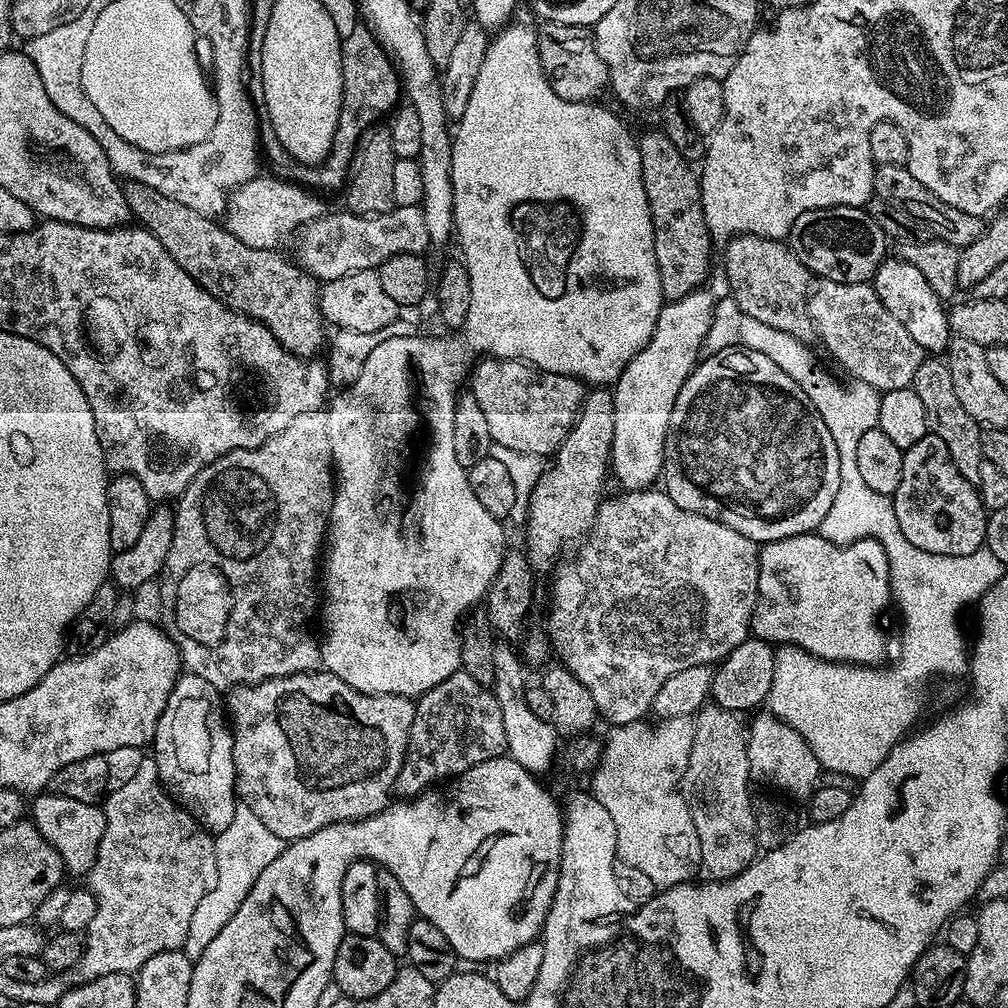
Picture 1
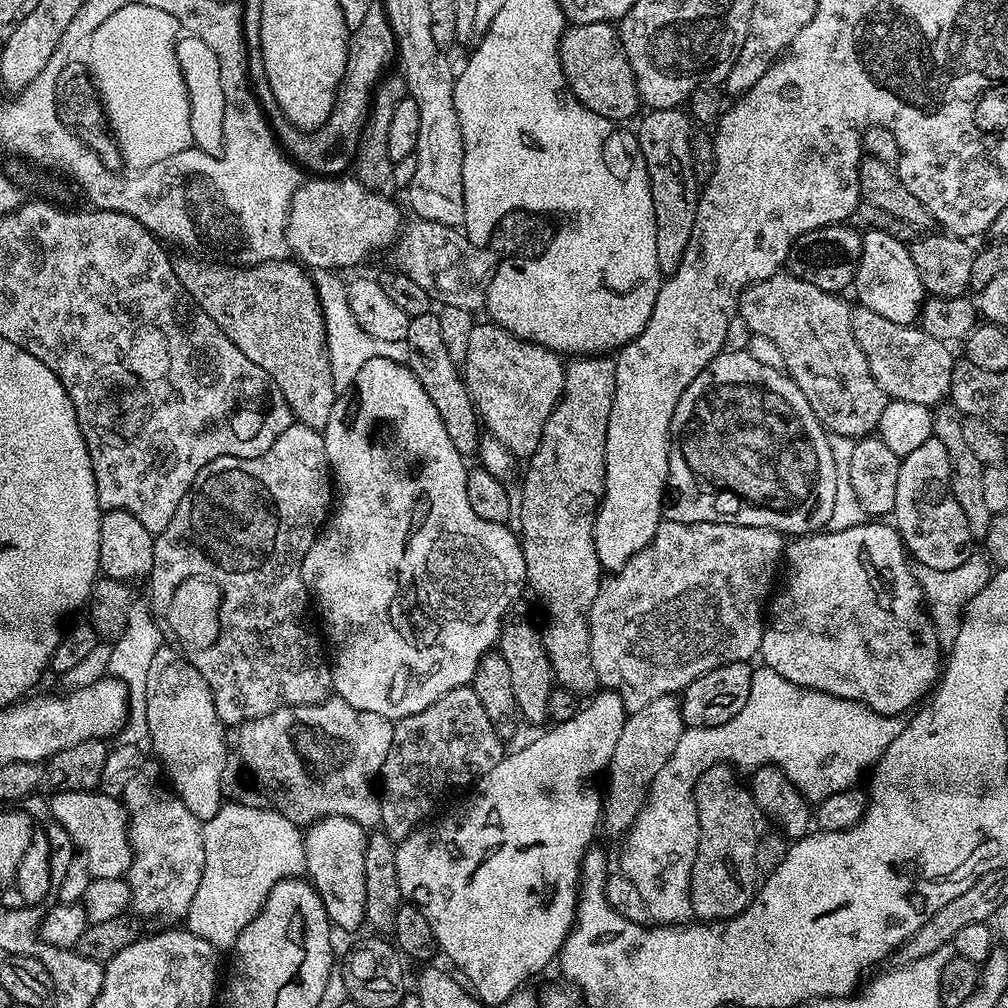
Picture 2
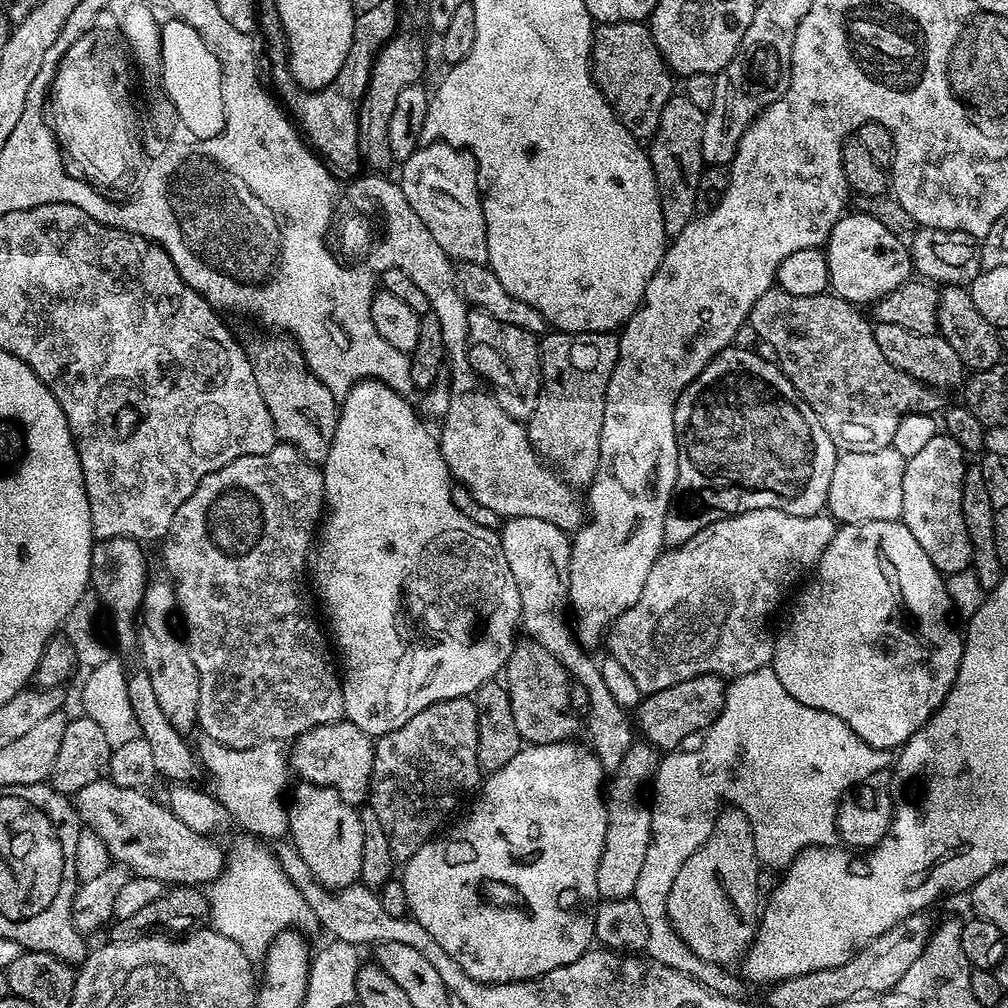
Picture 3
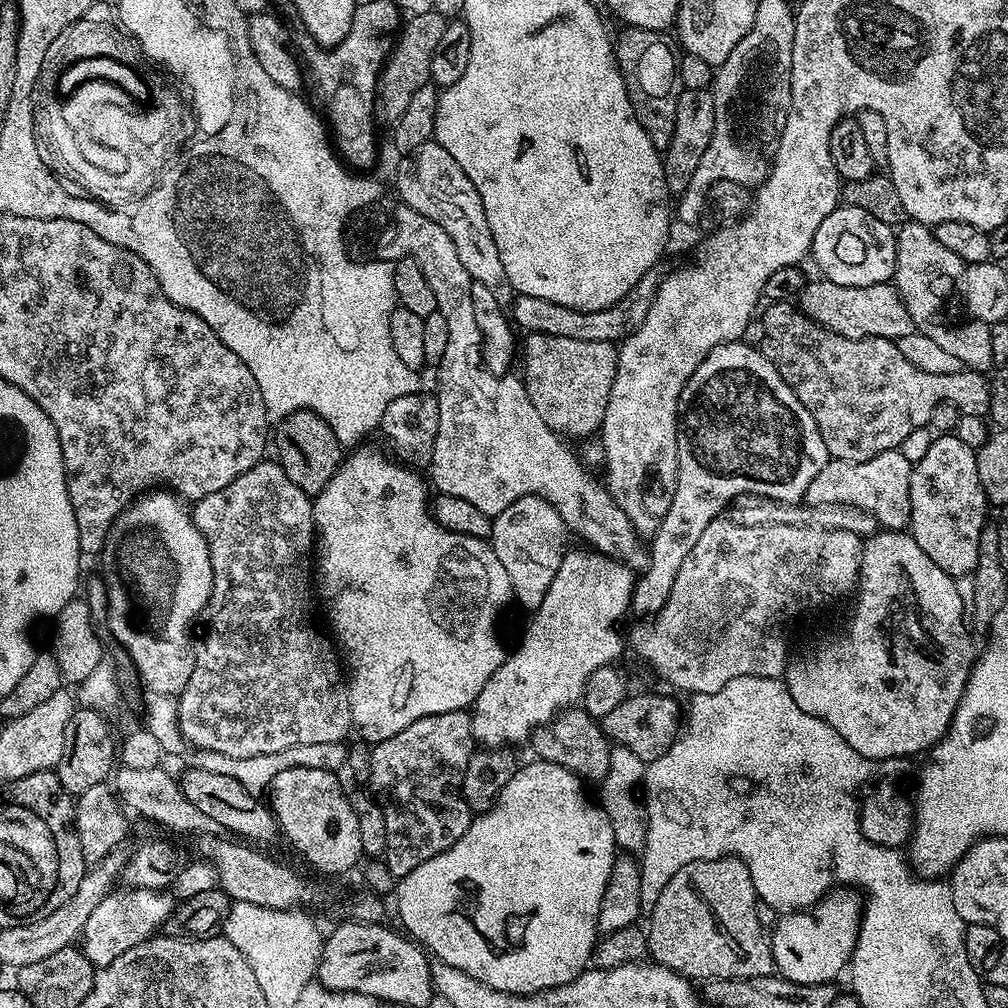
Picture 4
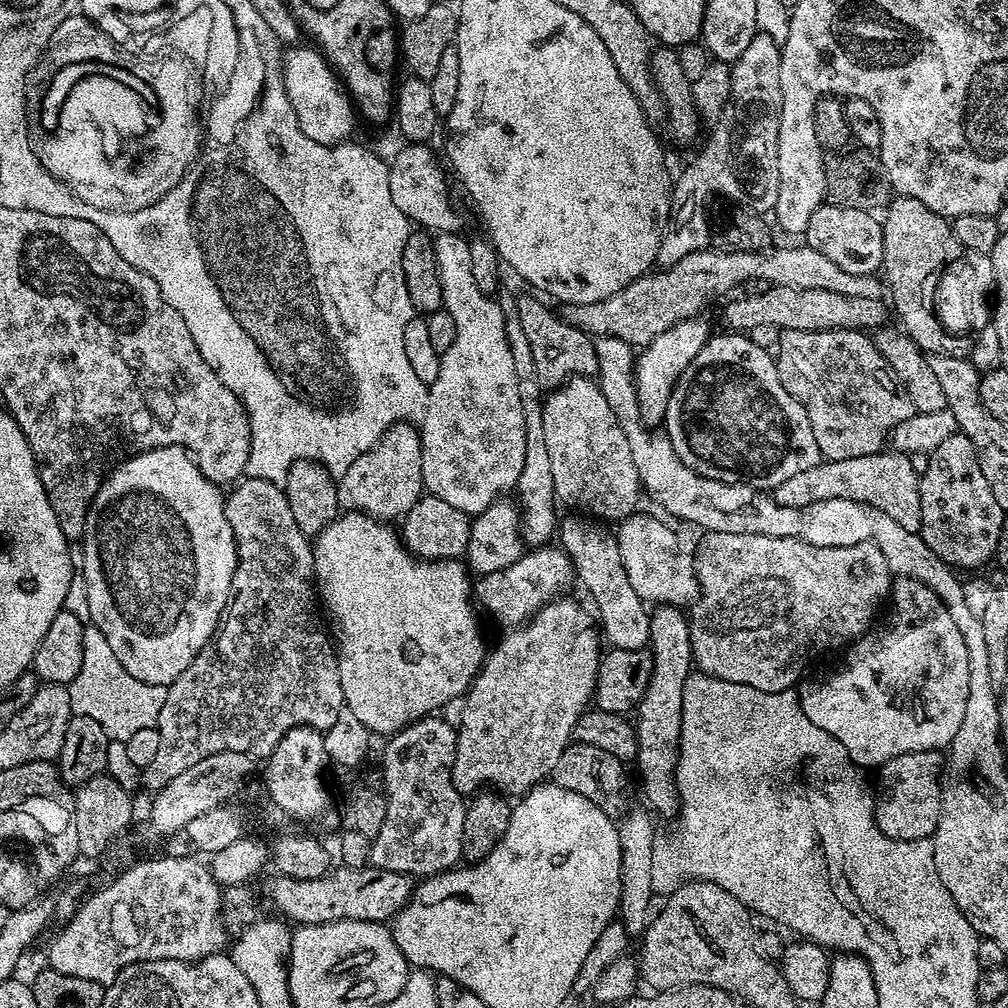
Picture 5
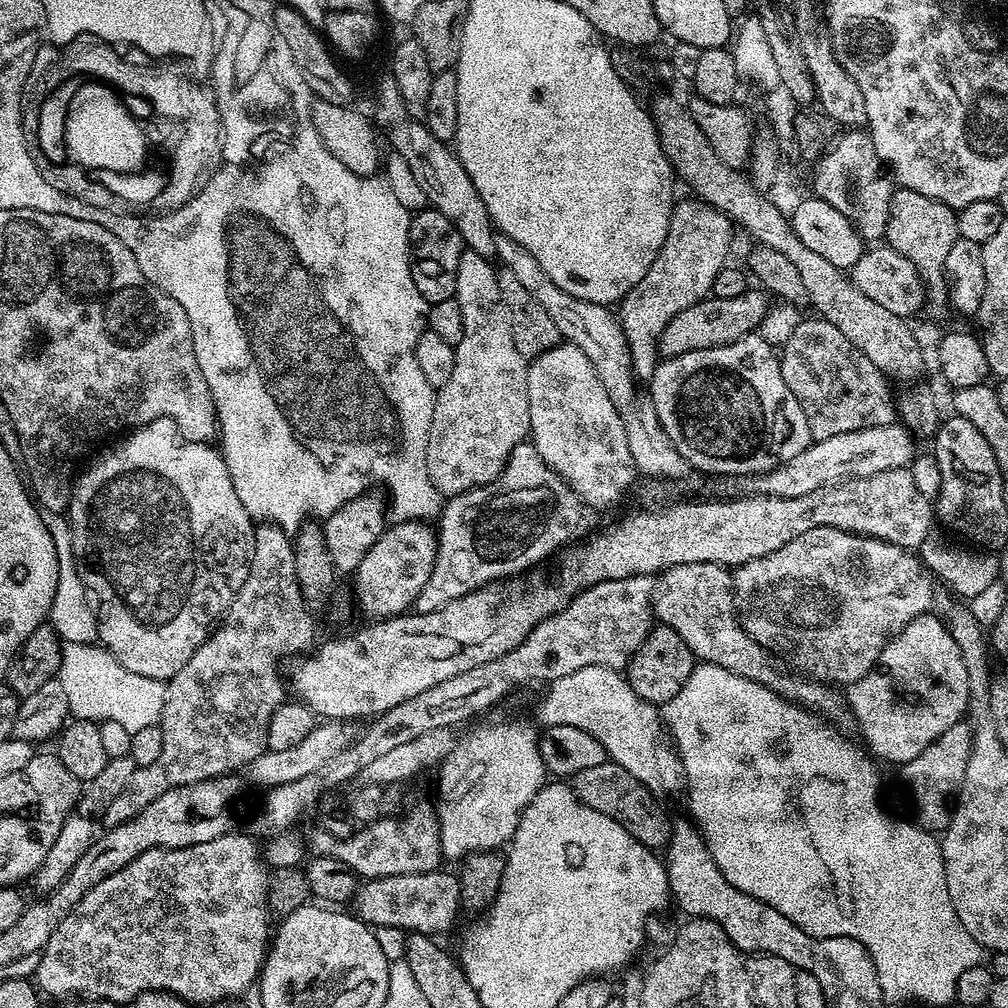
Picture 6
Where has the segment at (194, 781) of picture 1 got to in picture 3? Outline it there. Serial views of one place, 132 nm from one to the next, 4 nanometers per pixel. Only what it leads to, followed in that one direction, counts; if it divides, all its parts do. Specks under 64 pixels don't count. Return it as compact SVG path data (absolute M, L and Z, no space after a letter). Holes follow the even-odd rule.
M153 579L144 589L145 605L142 609L142 619L138 624L138 656L144 659L143 669L147 671L150 686L154 688L154 695L158 698L158 706L164 708L164 714L170 720L170 726L174 726L181 734L188 734L191 728L197 727L198 686L200 685L198 670L194 666L194 660L190 658L190 650L182 639L181 633L177 629L175 632L171 622L168 621L177 611L176 594L173 585L167 579L164 580Z

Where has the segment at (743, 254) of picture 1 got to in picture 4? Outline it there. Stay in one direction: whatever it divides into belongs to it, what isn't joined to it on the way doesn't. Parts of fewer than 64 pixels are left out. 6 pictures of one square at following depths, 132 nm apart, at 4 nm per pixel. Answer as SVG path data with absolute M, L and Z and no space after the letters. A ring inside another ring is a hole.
M772 302L767 307L762 312L765 334L774 338L778 346L778 367L782 378L790 390L794 390L798 402L810 410L810 418L814 418L814 426L818 426L818 434L822 434L822 442L826 442L826 450L833 460L866 462L866 458L897 451L914 430L931 425L932 415L939 404L953 404L961 416L984 418L990 413L992 385L983 372L961 367L954 374L930 374L926 370L918 370L914 362L907 360L902 350L898 350L895 340L842 338L842 334L834 334L811 320L795 303Z

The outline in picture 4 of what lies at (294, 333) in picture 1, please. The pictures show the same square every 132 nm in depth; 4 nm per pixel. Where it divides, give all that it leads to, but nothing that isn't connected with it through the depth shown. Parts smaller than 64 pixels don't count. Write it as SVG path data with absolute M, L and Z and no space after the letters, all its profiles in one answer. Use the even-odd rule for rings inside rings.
M291 412L289 416L279 421L280 429L274 432L275 455L282 470L286 470L286 478L298 486L307 496L316 497L334 478L334 474L340 469L342 463L342 446L338 438L334 438L334 430L318 414L309 412ZM280 455L280 456L279 456Z

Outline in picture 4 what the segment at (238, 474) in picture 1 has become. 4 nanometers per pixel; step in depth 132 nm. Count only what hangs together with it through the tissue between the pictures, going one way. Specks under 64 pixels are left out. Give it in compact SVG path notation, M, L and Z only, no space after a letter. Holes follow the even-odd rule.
M268 458L255 464L246 474L234 478L230 486L222 486L222 490L214 490L214 494L206 494L206 498L195 501L191 509L192 521L198 526L202 538L206 538L210 550L210 566L212 567L212 595L210 597L210 613L212 621L208 624L208 633L204 636L204 653L196 658L194 674L188 676L186 690L178 697L178 722L181 734L193 749L208 751L211 754L229 755L230 758L244 759L255 755L268 755L286 750L292 746L303 746L306 743L338 743L347 741L348 731L354 725L350 714L350 698L345 673L342 671L342 660L334 647L316 629L312 621L312 600L314 604L314 525L312 523L313 497L307 496L290 478L286 478L286 470L275 459Z

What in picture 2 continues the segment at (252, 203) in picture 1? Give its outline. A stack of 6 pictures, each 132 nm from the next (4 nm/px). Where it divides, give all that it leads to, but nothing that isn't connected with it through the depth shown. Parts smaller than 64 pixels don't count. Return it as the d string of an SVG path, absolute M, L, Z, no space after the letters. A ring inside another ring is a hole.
M355 178L305 179L292 195L292 204L288 207L286 235L291 255L301 265L312 270L344 270L340 268L352 268L355 264L362 263L371 252L389 249L402 231L400 208L390 197L391 195L362 186Z

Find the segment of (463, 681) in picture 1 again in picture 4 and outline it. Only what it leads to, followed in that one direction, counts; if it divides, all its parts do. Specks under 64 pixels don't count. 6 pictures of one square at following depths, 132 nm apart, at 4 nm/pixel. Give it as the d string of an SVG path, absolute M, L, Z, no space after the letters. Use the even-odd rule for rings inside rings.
M467 711L430 714L426 718L418 718L418 722L410 722L410 726L406 726L406 730L398 730L398 734L394 734L390 738L375 741L371 748L372 757L368 760L369 786L367 785L367 787L370 789L371 795L379 799L380 809L386 818L386 850L382 859L387 864L390 874L399 878L410 874L410 870L418 870L422 866L422 862L430 862L430 858L434 858L434 854L442 854L442 850L450 850L450 846L454 846L454 842L458 842L458 838L462 838L462 834L466 834L466 830L472 825L474 813L469 810L468 803L464 801L462 794L462 778L466 774L466 766L474 751L472 717Z

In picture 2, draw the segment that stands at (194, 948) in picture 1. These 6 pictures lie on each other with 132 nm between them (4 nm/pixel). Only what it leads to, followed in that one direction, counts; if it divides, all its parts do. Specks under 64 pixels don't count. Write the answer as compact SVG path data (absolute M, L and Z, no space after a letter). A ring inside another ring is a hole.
M257 789L242 791L238 800L242 804L226 802L214 818L203 821L206 866L186 917L187 931L206 938L218 950L235 949L238 934L260 913L278 881L299 877L305 871L301 825L271 806L256 808L266 802Z

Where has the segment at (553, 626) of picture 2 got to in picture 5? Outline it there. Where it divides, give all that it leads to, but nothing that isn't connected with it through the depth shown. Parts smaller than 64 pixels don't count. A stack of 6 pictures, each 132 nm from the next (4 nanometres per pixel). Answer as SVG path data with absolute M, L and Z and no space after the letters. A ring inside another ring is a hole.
M517 295L516 309L518 322L522 322L522 330L526 333L526 338L530 342L530 351L534 354L534 370L541 389L556 389L573 374L595 373L596 346L593 339L581 328L567 324L557 313L555 316L543 304L545 303L543 299L532 296Z

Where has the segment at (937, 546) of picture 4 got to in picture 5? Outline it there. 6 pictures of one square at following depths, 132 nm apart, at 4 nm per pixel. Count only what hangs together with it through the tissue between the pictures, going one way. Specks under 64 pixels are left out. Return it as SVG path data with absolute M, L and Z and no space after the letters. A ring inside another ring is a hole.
M956 432L931 452L929 466L925 473L920 474L920 497L922 498L920 537L926 542L926 546L930 546L930 550L934 550L934 554L938 554L938 558L942 558L942 562L946 562L953 570L961 570L960 568L976 568L972 570L980 570L983 564L991 565L993 563L998 550L998 534L1002 530L1002 518L1005 516L1005 512L1002 510L1002 506L998 506L998 501L994 499L994 494L990 490L990 482L986 482L986 477L982 475L982 466L978 466L978 454L974 450L974 442L970 442L970 438L966 438L963 432Z

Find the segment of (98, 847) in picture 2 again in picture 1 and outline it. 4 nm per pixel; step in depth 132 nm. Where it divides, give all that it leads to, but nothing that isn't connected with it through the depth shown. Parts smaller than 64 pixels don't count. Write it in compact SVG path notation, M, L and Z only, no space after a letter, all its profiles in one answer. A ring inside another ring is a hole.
M45 791L37 795L30 804L30 822L58 850L64 863L65 873L72 872L80 878L87 877L88 871L94 866L98 846L102 842L102 834L106 834L106 818L100 804L77 802L74 798L62 798L58 794Z

